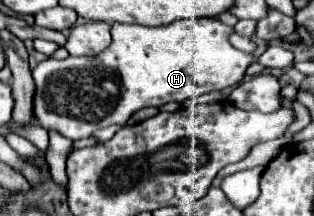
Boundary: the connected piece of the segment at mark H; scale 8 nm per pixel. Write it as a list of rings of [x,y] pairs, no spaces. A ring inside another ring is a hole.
[[[192,18],[192,20],[178,20],[168,26],[146,28],[138,24],[120,24],[112,22],[112,44],[94,58],[72,58],[54,60],[46,58],[34,70],[36,82],[36,96],[34,96],[34,116],[38,116],[38,124],[46,130],[54,128],[70,140],[88,138],[92,132],[112,126],[112,124],[126,124],[126,120],[146,108],[146,106],[162,106],[166,102],[184,102],[198,98],[206,92],[224,90],[242,82],[246,68],[254,62],[264,64],[266,68],[288,68],[294,64],[294,56],[286,48],[268,48],[262,56],[252,56],[246,52],[236,50],[230,44],[230,34],[234,32],[232,26],[222,24],[218,18]]]

